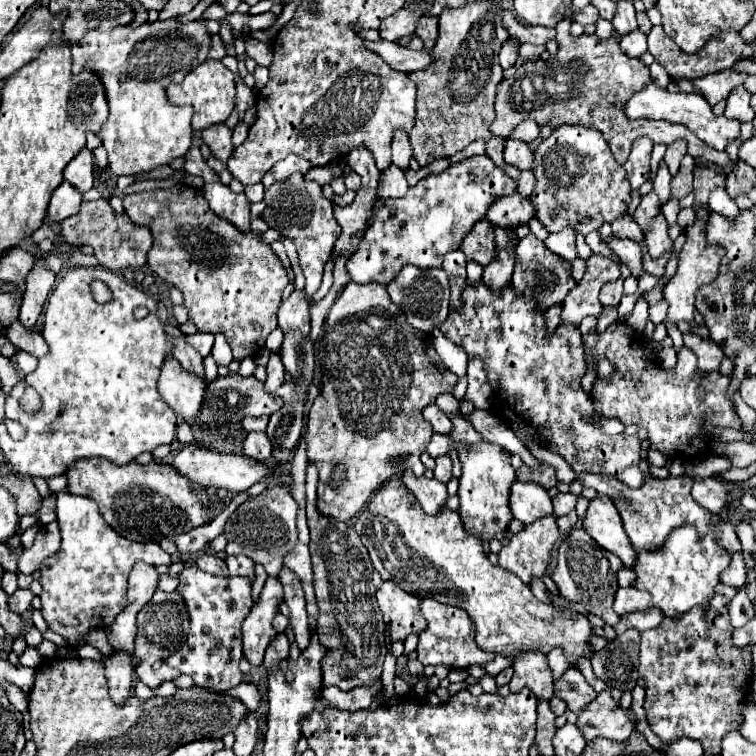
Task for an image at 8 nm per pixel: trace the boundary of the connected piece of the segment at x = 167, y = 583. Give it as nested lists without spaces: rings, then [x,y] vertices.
[[[163,574],[159,580],[159,590],[163,590],[163,592],[173,592],[173,590],[177,590],[177,586],[179,586],[179,574],[177,576]]]

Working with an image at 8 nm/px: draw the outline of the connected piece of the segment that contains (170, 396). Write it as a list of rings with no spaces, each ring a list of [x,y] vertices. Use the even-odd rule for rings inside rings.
[[[169,356],[161,368],[159,394],[175,410],[177,418],[191,420],[201,410],[205,382],[197,378],[197,374],[183,370],[181,364],[173,356]]]

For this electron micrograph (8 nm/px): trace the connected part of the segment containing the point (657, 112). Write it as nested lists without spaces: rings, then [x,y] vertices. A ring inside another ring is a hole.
[[[649,84],[639,94],[635,94],[629,102],[625,102],[625,112],[631,120],[649,118],[649,120],[665,120],[671,124],[683,124],[697,138],[701,138],[707,146],[711,146],[715,150],[725,150],[725,146],[731,140],[739,138],[739,126],[741,124],[737,120],[729,120],[725,116],[715,116],[709,102],[705,102],[705,98],[699,94],[683,94],[683,92],[673,94],[669,90],[657,88],[655,84]]]

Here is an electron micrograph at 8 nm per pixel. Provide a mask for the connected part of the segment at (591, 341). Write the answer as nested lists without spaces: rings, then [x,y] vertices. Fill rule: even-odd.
[[[613,322],[607,326],[605,332],[595,334],[589,332],[583,336],[583,346],[585,346],[585,354],[593,356],[593,368],[597,372],[597,362],[607,358],[613,364],[613,372],[611,378],[595,378],[593,382],[593,390],[591,390],[591,398],[593,398],[593,406],[601,416],[607,418],[619,418],[623,424],[637,424],[639,428],[645,428],[649,432],[649,440],[651,440],[651,448],[661,450],[665,456],[671,454],[681,454],[685,460],[691,460],[693,456],[701,454],[701,446],[711,444],[711,430],[715,426],[723,426],[723,428],[733,428],[733,430],[741,430],[741,418],[737,416],[733,402],[727,398],[727,386],[729,386],[729,376],[723,376],[719,372],[713,374],[697,374],[697,356],[689,350],[689,348],[681,348],[677,354],[677,366],[673,366],[671,370],[665,370],[659,366],[657,360],[645,360],[643,358],[643,342],[639,338],[633,338],[627,334],[627,324],[625,322]],[[703,386],[703,394],[697,394],[697,388]]]

